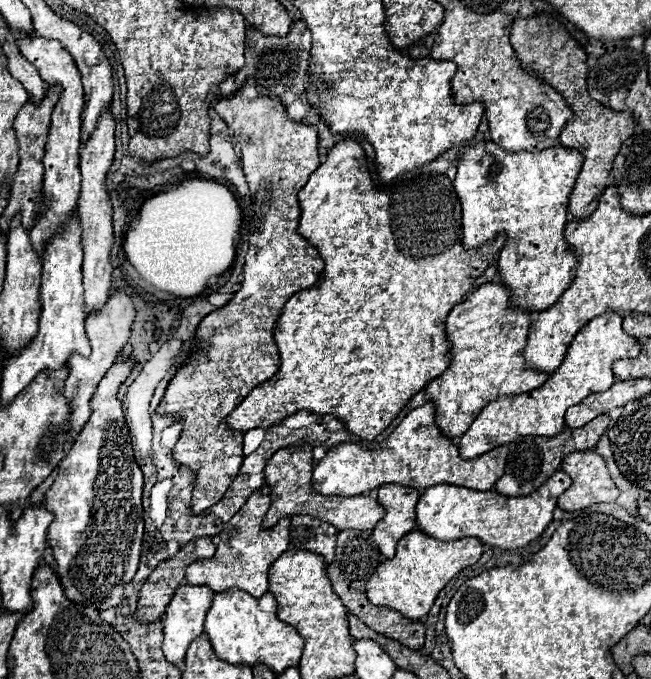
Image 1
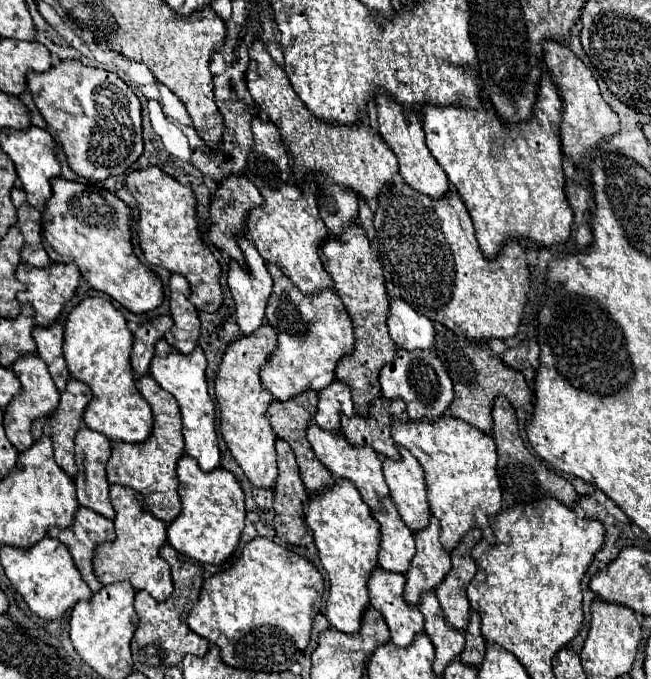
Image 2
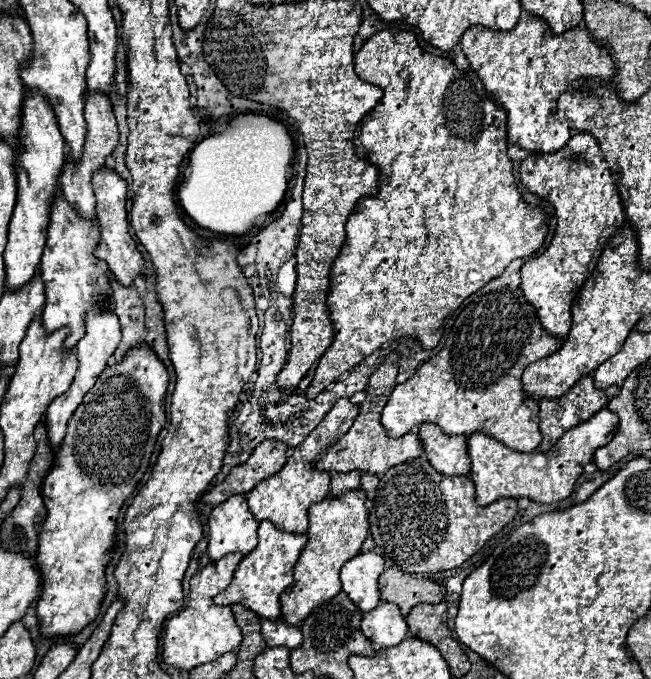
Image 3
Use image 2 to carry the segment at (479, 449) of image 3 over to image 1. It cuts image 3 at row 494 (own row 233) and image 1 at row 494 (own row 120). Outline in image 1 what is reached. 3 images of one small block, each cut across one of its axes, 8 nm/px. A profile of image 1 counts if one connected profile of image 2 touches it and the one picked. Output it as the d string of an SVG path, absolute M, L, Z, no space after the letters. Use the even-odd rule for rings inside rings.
M558 470L528 496L504 496L496 490L480 492L452 484L436 484L424 490L416 506L416 528L438 540L458 540L466 536L480 538L484 544L514 550L536 540L546 526L552 522L552 510L556 508L558 496L570 486L570 476Z

